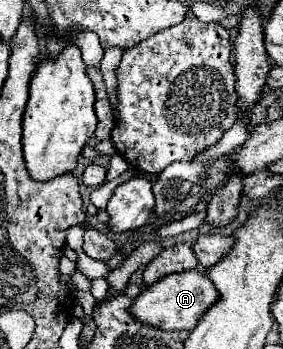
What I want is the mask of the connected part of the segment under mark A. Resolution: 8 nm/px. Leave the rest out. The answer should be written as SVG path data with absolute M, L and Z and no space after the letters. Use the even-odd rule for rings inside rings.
M185 270L185 272L177 272L171 276L165 276L163 280L155 282L153 286L143 286L141 294L133 300L133 304L129 306L129 314L151 326L151 328L159 328L159 330L193 330L197 320L201 318L201 314L219 298L217 288L213 286L213 282L197 270Z

